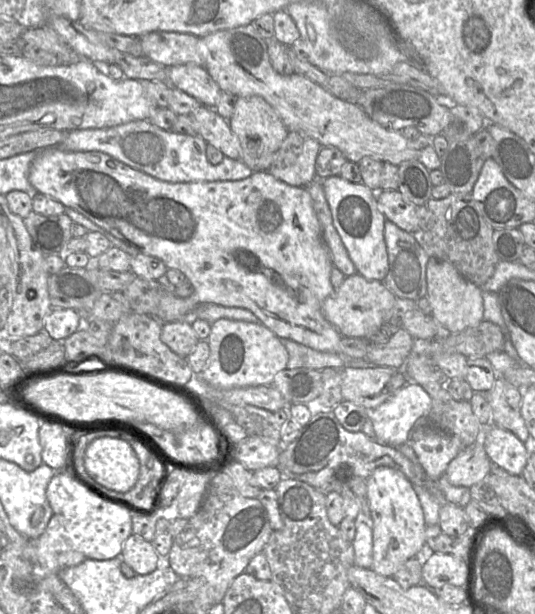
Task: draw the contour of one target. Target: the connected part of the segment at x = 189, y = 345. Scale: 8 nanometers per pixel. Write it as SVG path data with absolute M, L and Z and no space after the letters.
M187 320L163 323L161 340L183 358L187 358L200 341L192 324Z

